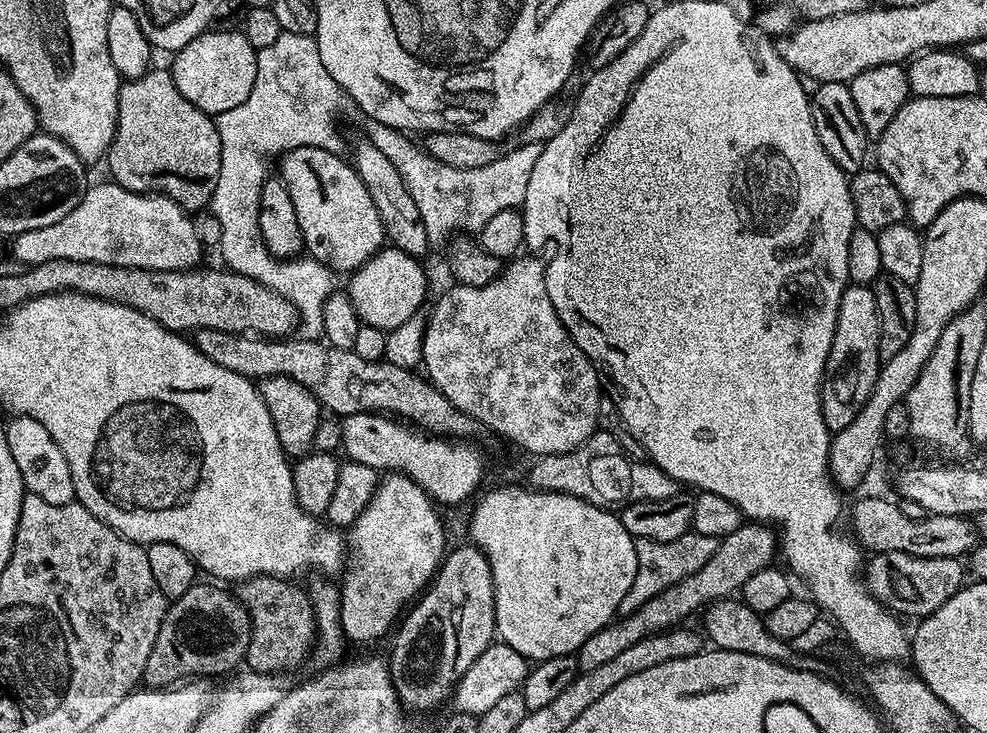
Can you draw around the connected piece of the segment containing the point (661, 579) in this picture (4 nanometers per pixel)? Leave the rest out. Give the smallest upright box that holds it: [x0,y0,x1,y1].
[620,534,717,614]

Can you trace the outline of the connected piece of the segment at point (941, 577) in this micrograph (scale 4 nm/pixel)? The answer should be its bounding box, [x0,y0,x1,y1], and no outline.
[862,552,966,618]

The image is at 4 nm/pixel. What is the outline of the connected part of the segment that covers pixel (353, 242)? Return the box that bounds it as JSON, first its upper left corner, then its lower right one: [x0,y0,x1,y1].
[278,146,386,274]

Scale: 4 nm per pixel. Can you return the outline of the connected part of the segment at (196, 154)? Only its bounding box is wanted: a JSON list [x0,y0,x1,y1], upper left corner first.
[107,67,222,214]

